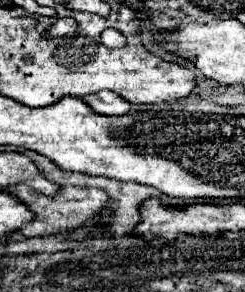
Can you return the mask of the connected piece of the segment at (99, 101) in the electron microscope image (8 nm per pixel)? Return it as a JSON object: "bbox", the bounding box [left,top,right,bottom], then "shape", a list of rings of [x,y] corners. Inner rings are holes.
{"bbox":[83,90,133,116],"shape":[[[101,90],[95,94],[89,94],[83,98],[95,112],[101,112],[105,116],[125,116],[131,112],[133,104],[121,100],[121,96],[115,96],[115,92]]]}

